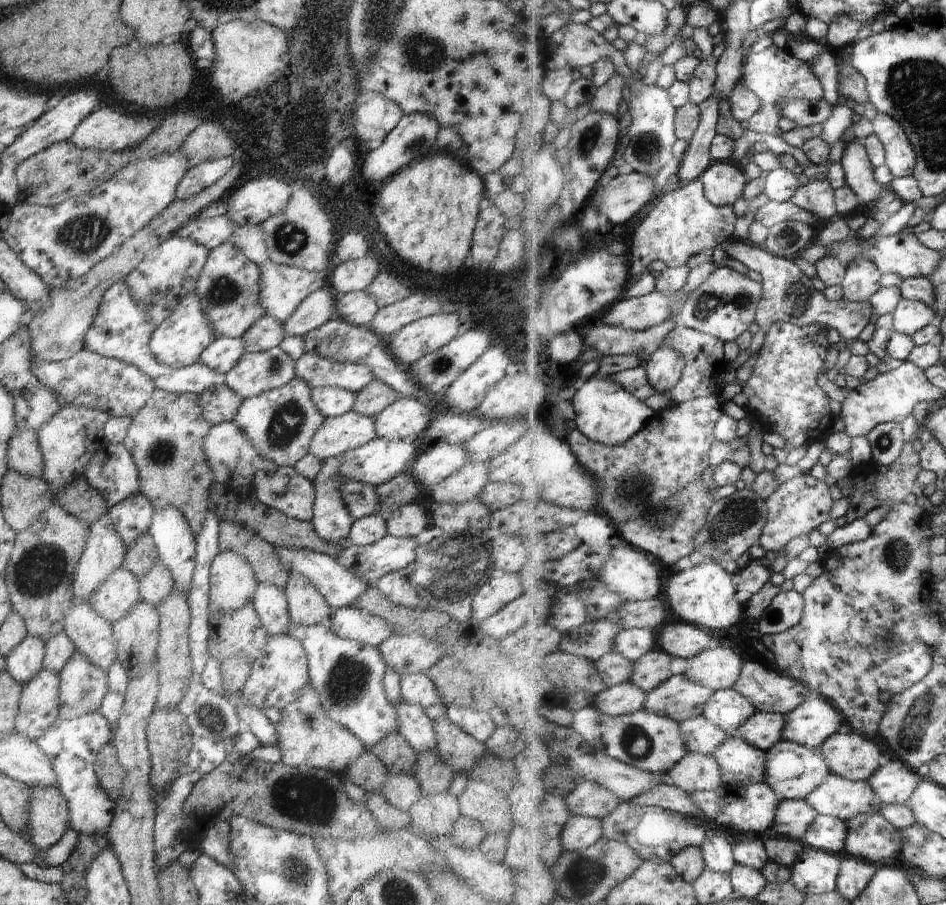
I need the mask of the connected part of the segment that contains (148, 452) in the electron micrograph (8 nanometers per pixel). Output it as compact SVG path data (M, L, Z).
M155 389L153 396L146 402L144 408L132 419L132 424L130 424L123 441L134 460L136 468L138 468L140 495L152 504L154 511L165 510L166 508L180 510L194 536L202 530L204 520L211 512L209 491L215 477L204 451L206 434L208 434L211 426L212 424L206 422L202 416L198 393L180 394Z

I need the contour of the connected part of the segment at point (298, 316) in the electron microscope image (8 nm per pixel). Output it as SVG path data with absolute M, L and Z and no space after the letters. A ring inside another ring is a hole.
M325 286L310 294L284 322L285 337L304 337L336 316L334 291Z

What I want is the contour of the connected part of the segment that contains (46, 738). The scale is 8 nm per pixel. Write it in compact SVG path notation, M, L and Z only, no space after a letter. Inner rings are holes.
M99 711L71 720L56 718L50 728L36 740L38 748L50 758L56 774L58 788L64 796L70 814L71 828L80 836L102 834L106 836L116 811L115 802L101 788L95 774L98 752L113 738L110 722Z

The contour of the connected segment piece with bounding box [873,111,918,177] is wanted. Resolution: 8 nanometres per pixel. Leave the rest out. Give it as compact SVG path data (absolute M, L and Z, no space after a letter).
M880 111L875 132L880 136L887 154L887 166L894 177L910 177L917 170L918 156L904 126L890 114Z

